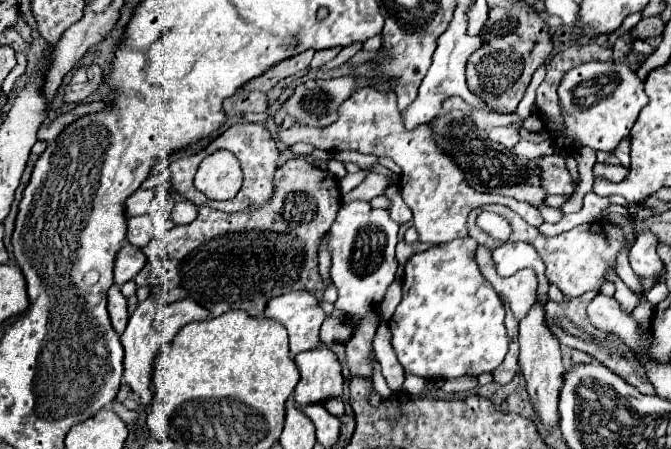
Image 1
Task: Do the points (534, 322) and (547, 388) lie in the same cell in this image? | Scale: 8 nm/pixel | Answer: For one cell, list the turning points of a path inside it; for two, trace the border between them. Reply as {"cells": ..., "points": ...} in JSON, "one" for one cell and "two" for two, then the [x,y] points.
{"cells":"one","points":[[551,376]]}

